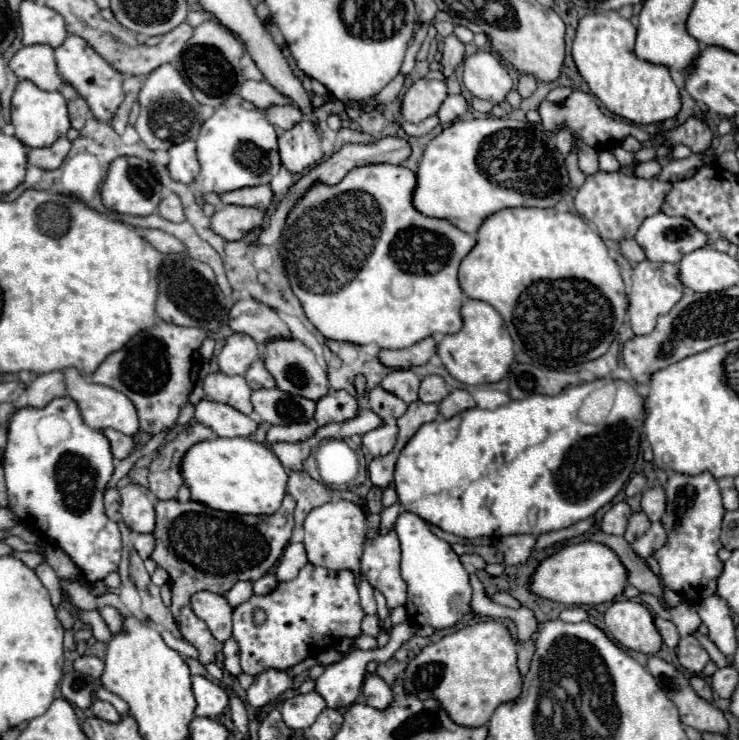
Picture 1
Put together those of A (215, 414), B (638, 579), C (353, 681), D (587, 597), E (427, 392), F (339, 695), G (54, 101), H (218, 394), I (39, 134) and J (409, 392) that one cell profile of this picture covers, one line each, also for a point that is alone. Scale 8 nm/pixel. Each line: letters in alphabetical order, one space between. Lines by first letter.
A
B
C F
D
E
G I
H
J

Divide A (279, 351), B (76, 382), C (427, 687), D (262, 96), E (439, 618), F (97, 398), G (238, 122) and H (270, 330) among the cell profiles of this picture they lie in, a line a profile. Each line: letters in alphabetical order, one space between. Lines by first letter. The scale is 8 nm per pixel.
A
B F
C
D
E
G
H

